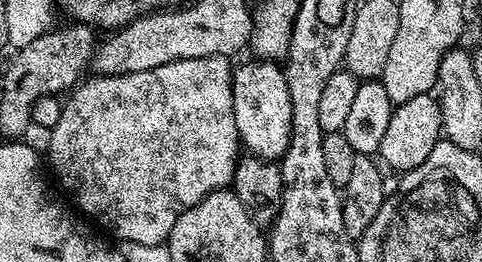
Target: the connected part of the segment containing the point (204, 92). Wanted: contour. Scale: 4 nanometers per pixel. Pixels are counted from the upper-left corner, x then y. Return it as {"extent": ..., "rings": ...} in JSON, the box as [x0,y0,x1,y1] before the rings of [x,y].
{"extent":[47,56,241,246],"rings":[[[225,56],[185,58],[169,62],[165,66],[157,66],[157,70],[141,70],[141,74],[92,75],[90,78],[84,79],[62,101],[60,118],[58,118],[57,124],[49,129],[51,141],[47,144],[47,152],[51,155],[51,168],[55,171],[60,186],[75,199],[76,206],[80,208],[78,211],[84,217],[92,216],[105,231],[112,232],[116,236],[116,241],[128,240],[129,242],[141,242],[141,246],[153,246],[167,241],[181,213],[189,210],[197,202],[201,202],[201,198],[205,198],[210,192],[226,189],[230,185],[235,173],[235,164],[241,155],[237,122],[233,118],[233,86],[231,85],[233,64],[231,63],[232,61]]]}

